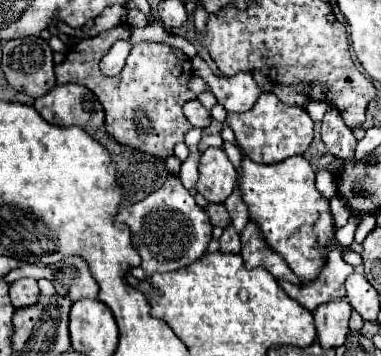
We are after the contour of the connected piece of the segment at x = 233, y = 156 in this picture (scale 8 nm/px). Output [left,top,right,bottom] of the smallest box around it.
[223,142,243,180]

